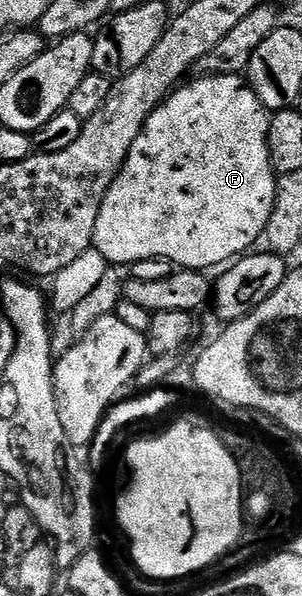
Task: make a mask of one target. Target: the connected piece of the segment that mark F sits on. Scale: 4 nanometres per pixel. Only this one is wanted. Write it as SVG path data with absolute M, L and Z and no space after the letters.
M204 75L195 80L195 83L187 82L185 85L179 86L150 114L146 128L140 133L140 137L136 137L136 141L124 161L122 172L114 178L114 183L108 189L104 201L100 205L100 217L96 217L92 247L106 259L107 264L131 265L145 259L165 259L178 269L205 272L206 267L219 266L218 268L221 268L247 254L253 248L250 246L257 239L259 242L266 234L266 226L272 217L276 189L278 188L276 172L270 163L270 146L268 145L271 116L242 75Z

